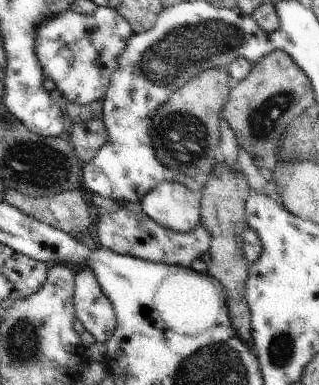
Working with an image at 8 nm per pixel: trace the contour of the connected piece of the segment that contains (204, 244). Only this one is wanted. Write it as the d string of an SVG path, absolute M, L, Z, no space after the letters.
M127 208L119 209L115 213L100 210L97 223L93 228L102 248L115 251L121 255L129 255L155 263L165 263L167 265L183 265L191 267L194 261L200 259L203 253L207 253L211 247L211 235L203 224L195 227L195 231L189 233L177 233L169 227L163 227L155 223L145 213L135 213Z

